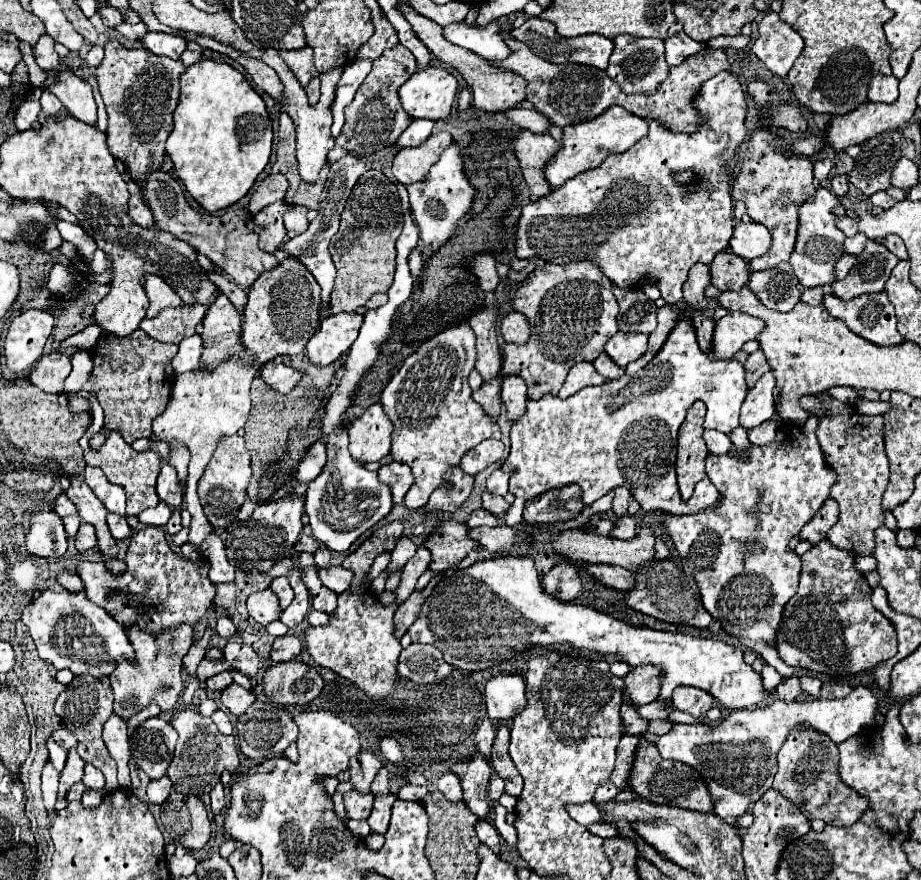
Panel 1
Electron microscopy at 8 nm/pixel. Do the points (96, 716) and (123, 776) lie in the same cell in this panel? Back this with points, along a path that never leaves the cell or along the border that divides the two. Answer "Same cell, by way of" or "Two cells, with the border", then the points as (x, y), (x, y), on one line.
Two cells, with the border (113, 714), (104, 723), (102, 739), (113, 760), (116, 760), (119, 788)

